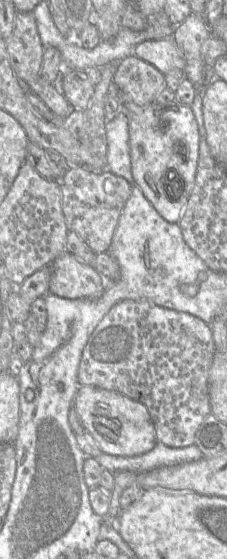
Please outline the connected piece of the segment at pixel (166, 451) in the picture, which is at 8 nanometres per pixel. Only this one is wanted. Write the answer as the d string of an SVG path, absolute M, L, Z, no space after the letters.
M157 442L153 449L138 456L115 456L101 453L95 459L104 469L112 473L120 471L142 473L160 467L197 461L202 457L204 457L202 452L195 444L173 448Z

